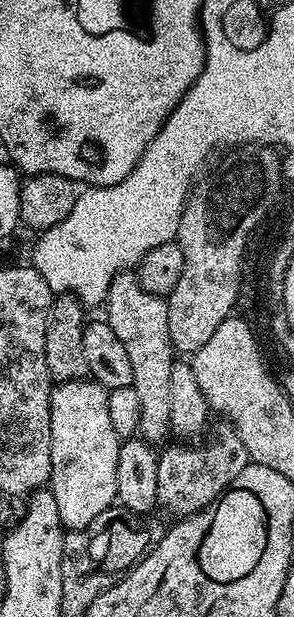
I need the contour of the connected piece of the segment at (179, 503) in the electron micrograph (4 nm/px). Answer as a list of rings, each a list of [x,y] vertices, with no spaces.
[[[221,425],[206,442],[201,442],[198,446],[189,446],[193,444],[181,444],[185,446],[166,445],[164,447],[166,450],[162,449],[158,453],[159,492],[157,493],[157,504],[162,511],[165,509],[169,514],[177,514],[173,516],[188,516],[208,511],[224,494],[225,489],[233,483],[235,476],[239,476],[239,472],[243,472],[243,468],[249,466],[251,459],[247,448],[243,448],[243,440],[239,440],[239,436],[232,426]]]

